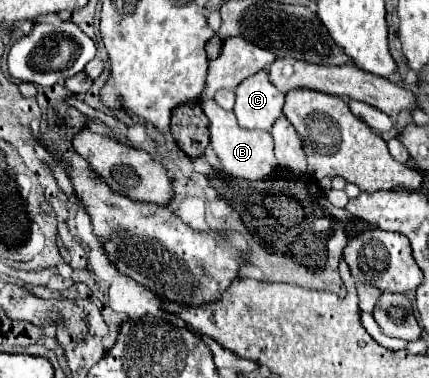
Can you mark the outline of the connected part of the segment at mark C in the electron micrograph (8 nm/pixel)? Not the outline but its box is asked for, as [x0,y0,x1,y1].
[235,71,285,131]

